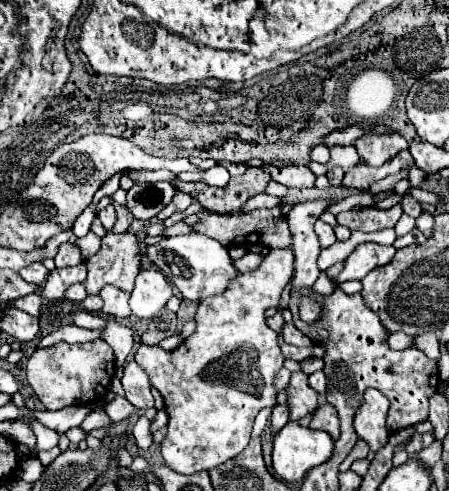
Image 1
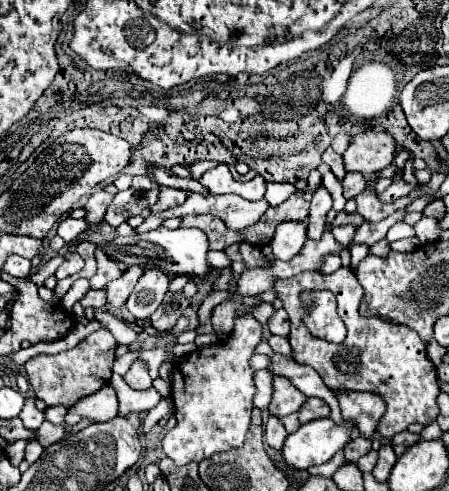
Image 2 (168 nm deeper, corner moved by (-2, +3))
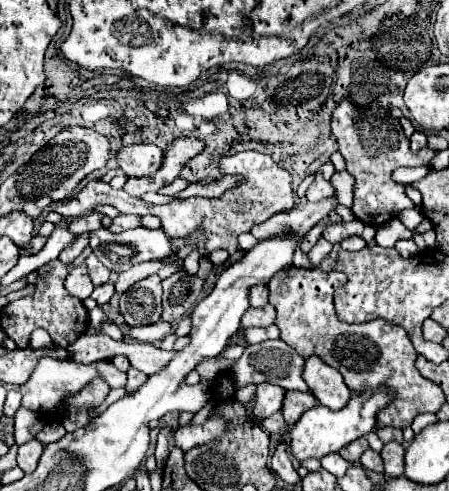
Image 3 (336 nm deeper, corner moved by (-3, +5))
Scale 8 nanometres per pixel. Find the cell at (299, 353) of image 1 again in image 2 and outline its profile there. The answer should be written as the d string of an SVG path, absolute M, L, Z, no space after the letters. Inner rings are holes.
M272 335L272 337L268 339L268 345L270 345L276 353L280 353L280 355L292 355L292 347L290 347L288 339L284 339L284 337Z

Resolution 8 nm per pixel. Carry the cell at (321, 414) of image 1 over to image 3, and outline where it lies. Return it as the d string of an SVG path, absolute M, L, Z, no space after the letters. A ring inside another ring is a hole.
M287 391L283 397L283 417L287 425L295 425L299 421L299 417L317 405L317 399L311 393L303 393L303 391Z

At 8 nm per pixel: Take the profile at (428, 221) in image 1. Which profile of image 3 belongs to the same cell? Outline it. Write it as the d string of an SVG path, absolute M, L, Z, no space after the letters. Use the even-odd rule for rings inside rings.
M413 207L413 209L407 209L407 211L399 213L399 219L401 219L401 223L403 223L407 229L413 229L415 223L421 223L421 221L423 221L423 213L421 213L417 207Z

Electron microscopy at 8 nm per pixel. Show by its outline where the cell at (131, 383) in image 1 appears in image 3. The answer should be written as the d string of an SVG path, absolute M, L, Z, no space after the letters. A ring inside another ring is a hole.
M41 357L35 371L31 373L29 381L25 385L21 385L21 395L23 395L23 401L21 401L21 407L29 409L29 411L35 411L43 417L55 417L61 413L61 405L67 409L67 397L73 395L73 393L79 393L83 387L87 387L93 379L97 379L97 375L101 379L105 379L105 383L109 387L123 387L127 383L127 375L121 373L119 369L115 369L113 363L91 363L91 365L81 365L81 363L75 363L73 359L65 359L65 361L59 361L59 359L53 359L53 357Z

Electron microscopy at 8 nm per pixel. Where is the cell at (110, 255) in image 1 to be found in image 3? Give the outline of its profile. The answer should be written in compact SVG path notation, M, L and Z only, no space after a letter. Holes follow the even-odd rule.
M93 253L87 257L85 265L87 265L89 277L91 277L91 281L93 281L93 285L95 285L95 287L97 287L97 285L103 285L103 283L107 283L107 281L109 281L109 277L111 277L109 269L107 269L107 267L103 267L103 263L101 263Z

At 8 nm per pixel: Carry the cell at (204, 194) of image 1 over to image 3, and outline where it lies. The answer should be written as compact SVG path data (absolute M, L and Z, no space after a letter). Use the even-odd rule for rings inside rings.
M133 143L123 145L117 151L117 165L125 175L143 177L159 169L163 161L163 151L153 143Z

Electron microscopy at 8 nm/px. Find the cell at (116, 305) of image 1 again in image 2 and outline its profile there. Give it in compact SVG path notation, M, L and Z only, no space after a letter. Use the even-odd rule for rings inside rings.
M134 265L134 267L128 267L126 269L126 275L110 281L106 285L106 295L108 295L108 305L118 309L118 307L124 307L126 305L126 299L130 295L130 291L134 289L138 277L142 275L142 267Z

